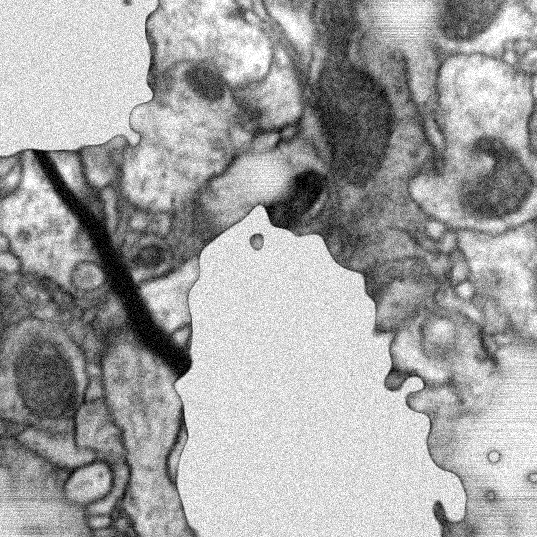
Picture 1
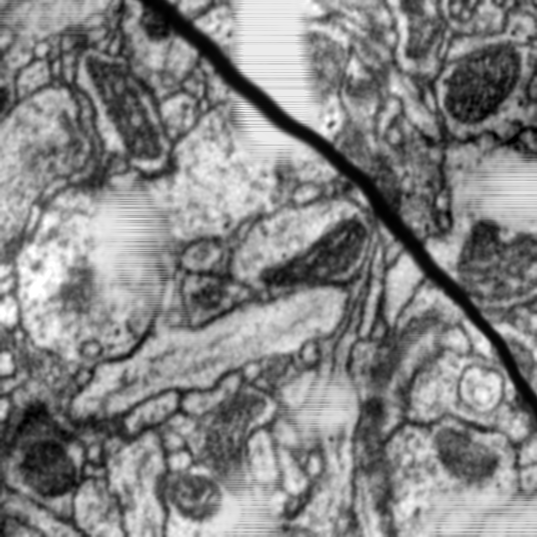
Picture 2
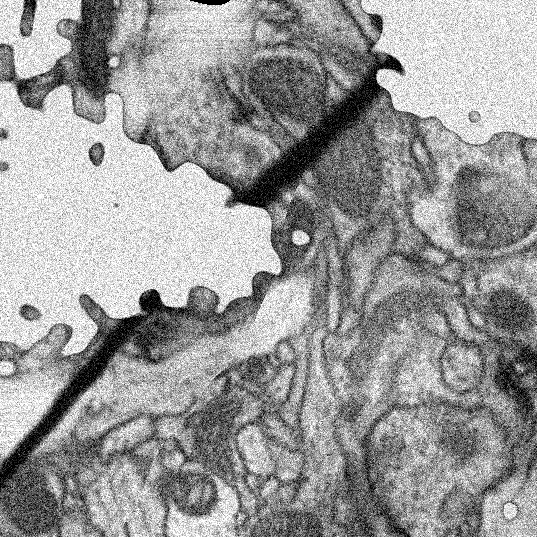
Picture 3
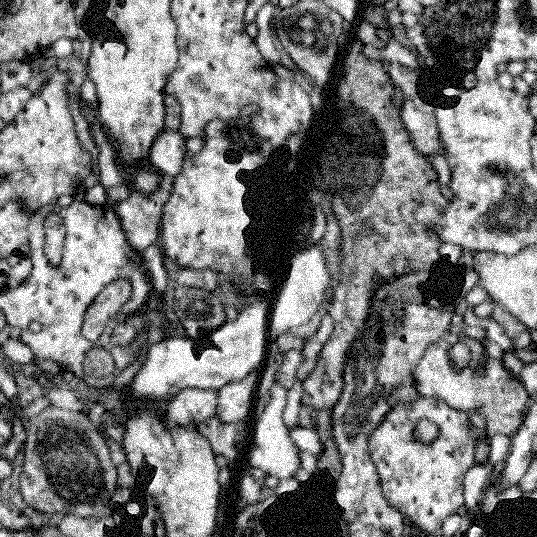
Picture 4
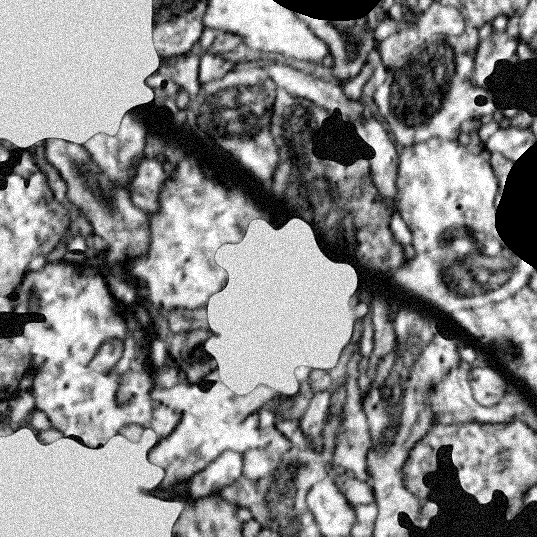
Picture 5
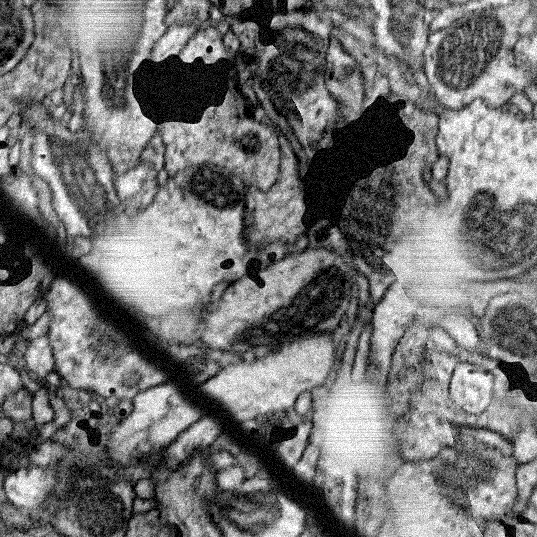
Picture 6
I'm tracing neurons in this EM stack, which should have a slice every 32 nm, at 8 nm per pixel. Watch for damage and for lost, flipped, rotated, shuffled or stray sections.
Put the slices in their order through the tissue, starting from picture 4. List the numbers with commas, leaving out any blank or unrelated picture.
4, 1, 5, 3, 2, 6

